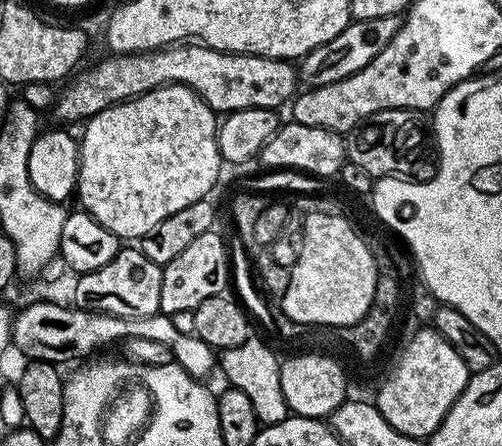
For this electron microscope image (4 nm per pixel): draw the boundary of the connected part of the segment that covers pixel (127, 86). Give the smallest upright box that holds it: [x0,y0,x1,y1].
[51,43,298,123]

